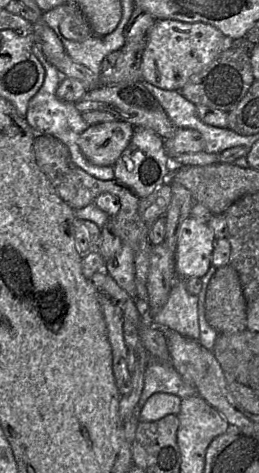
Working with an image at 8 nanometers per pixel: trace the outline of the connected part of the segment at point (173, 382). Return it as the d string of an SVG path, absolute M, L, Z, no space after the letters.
M150 357L137 407L141 408L147 399L157 392L174 394L181 399L197 395L195 387L185 382L170 362L156 361Z

